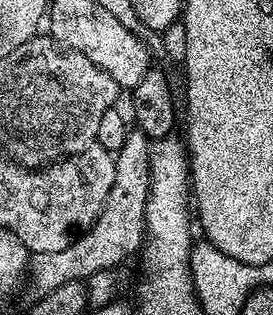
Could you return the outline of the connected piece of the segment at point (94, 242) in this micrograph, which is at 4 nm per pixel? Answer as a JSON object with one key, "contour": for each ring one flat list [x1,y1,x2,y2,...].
{"contour":[[140,129,130,130,125,144,115,152,115,185,91,229,67,245,67,249,59,249,59,253,39,253,30,258,27,279,33,282,38,296,51,293,51,289,59,289,59,285,86,281,100,270,117,269,120,263,140,252,145,241,150,150,149,136]]}

